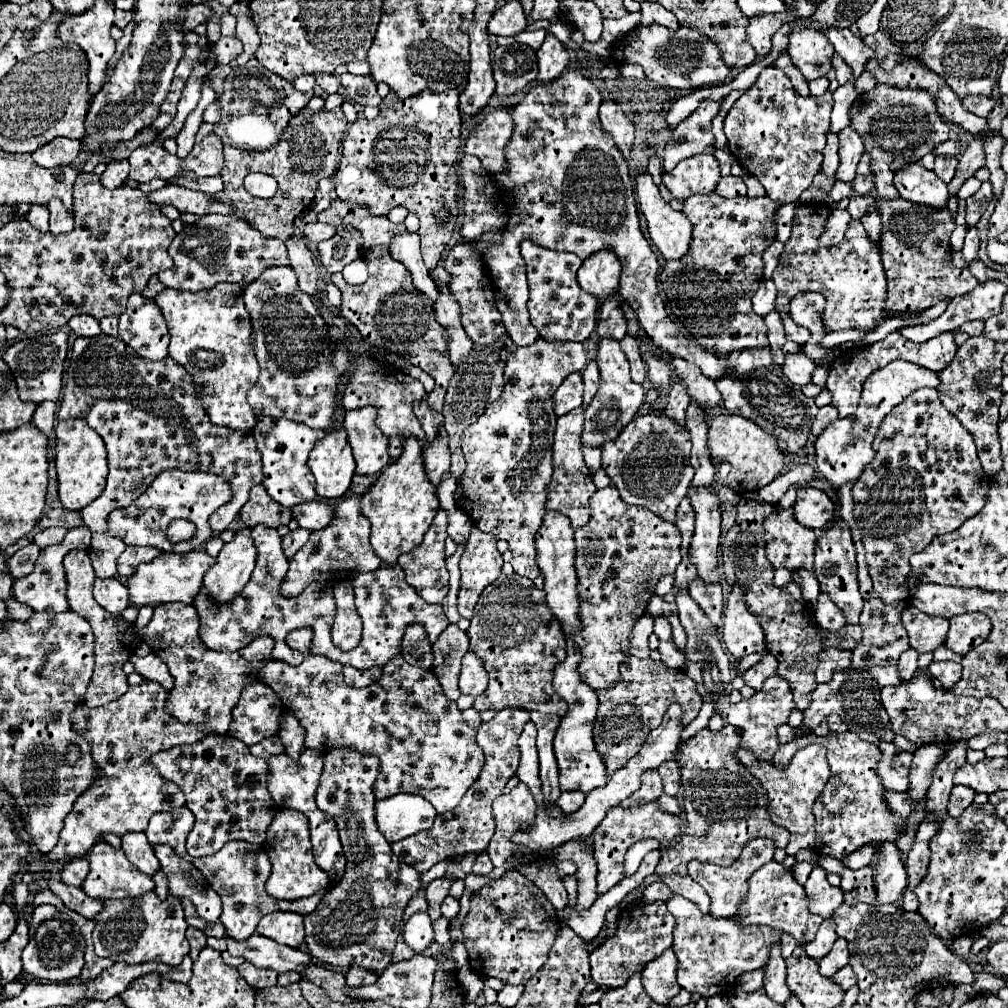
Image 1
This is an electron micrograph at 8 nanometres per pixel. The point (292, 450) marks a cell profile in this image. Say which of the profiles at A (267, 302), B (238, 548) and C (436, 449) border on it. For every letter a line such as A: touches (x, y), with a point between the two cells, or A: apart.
A: touches (295, 421)
B: apart
C: apart

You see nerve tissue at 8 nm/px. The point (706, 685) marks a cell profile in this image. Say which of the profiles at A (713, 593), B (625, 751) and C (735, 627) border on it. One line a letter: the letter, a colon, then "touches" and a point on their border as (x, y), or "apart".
A: touches (702, 611)
B: touches (695, 684)
C: touches (721, 642)

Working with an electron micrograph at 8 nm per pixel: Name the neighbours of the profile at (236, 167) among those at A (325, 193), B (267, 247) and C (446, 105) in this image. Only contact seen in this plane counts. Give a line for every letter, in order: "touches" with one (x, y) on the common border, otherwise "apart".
A: touches (316, 188)
B: touches (258, 229)
C: touches (340, 150)

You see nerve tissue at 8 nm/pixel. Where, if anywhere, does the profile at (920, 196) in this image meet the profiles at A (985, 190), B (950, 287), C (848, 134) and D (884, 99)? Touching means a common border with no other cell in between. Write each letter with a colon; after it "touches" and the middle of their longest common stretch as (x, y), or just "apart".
A: apart
B: touches (917, 203)
C: apart
D: touches (895, 186)

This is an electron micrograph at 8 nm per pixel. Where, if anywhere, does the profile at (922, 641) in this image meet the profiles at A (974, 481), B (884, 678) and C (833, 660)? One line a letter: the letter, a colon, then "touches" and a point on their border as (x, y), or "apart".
A: touches (904, 625)
B: apart
C: apart

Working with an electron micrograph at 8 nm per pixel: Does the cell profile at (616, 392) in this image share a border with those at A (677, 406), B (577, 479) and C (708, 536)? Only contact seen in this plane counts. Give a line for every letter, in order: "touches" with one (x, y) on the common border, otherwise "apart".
A: apart
B: touches (582, 427)
C: apart

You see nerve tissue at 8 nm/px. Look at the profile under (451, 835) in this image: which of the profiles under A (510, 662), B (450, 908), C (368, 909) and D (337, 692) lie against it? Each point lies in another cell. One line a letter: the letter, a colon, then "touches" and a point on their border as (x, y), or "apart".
A: touches (514, 708)
B: apart
C: touches (405, 862)
D: touches (474, 781)

